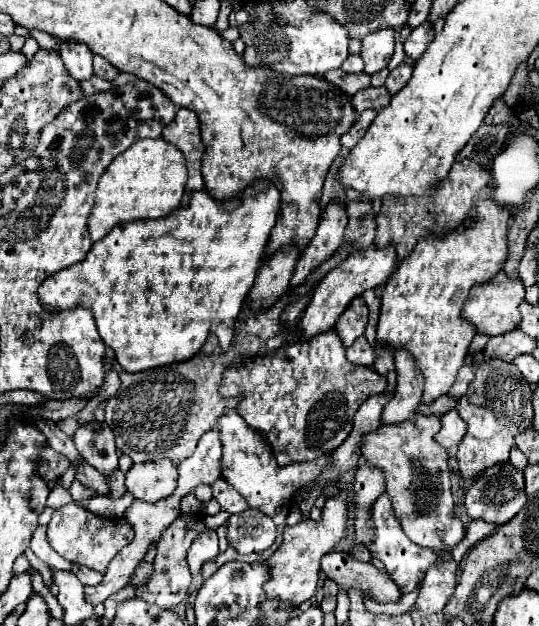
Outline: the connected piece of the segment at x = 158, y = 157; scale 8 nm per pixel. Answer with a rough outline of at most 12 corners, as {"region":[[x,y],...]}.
{"region":[[162,137],[136,141],[100,177],[92,241],[172,213],[188,171]]}

